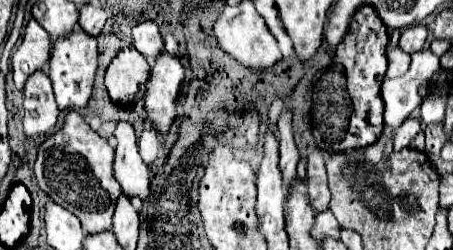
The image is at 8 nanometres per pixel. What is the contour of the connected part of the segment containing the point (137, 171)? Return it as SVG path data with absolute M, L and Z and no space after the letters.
M118 122L114 136L118 140L116 146L116 160L114 160L114 174L116 180L120 182L124 194L128 198L138 196L138 198L148 198L150 194L150 174L148 166L138 154L136 146L136 134L132 124Z

